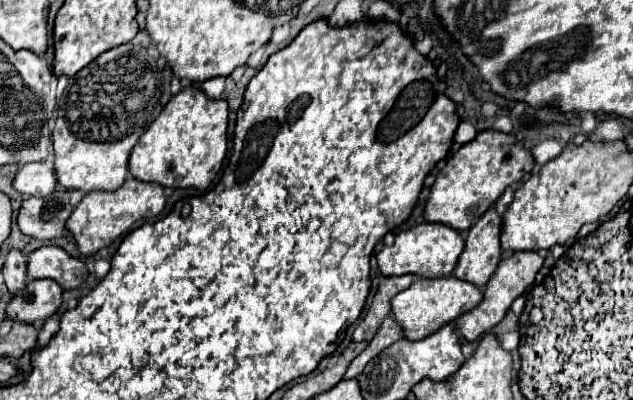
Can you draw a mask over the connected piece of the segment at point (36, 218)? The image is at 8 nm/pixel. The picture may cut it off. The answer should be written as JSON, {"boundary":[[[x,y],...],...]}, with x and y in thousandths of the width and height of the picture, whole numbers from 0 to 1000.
{"boundary":[[[85,478],[76,493],[44,493],[35,503],[28,533],[28,568],[38,588],[57,598],[85,598],[104,583],[104,548],[111,543],[111,483]]]}

